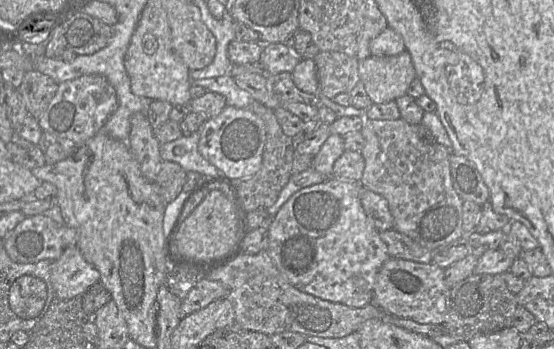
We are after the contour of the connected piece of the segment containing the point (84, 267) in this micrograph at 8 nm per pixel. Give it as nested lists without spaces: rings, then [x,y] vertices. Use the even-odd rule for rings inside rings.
[[[69,246],[59,259],[52,262],[50,280],[55,298],[70,300],[81,297],[92,285],[100,281],[100,273],[88,263],[77,246]]]

